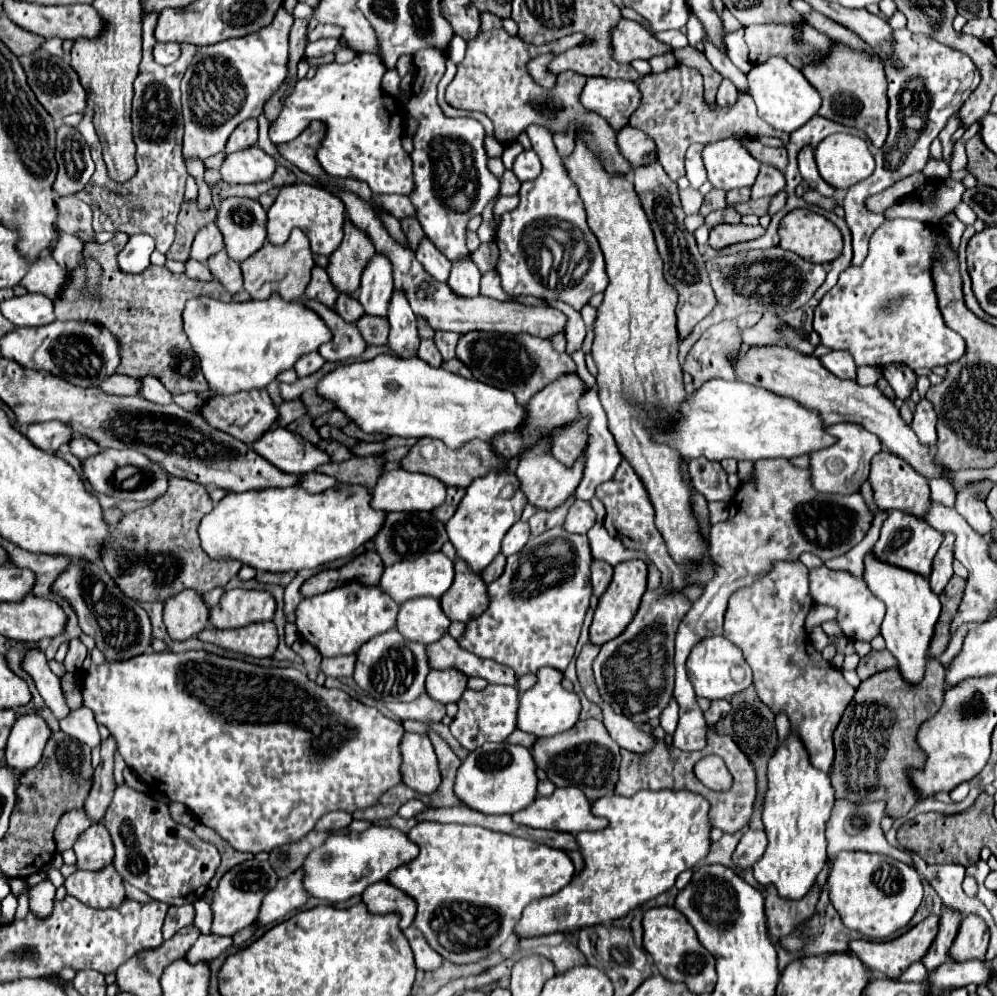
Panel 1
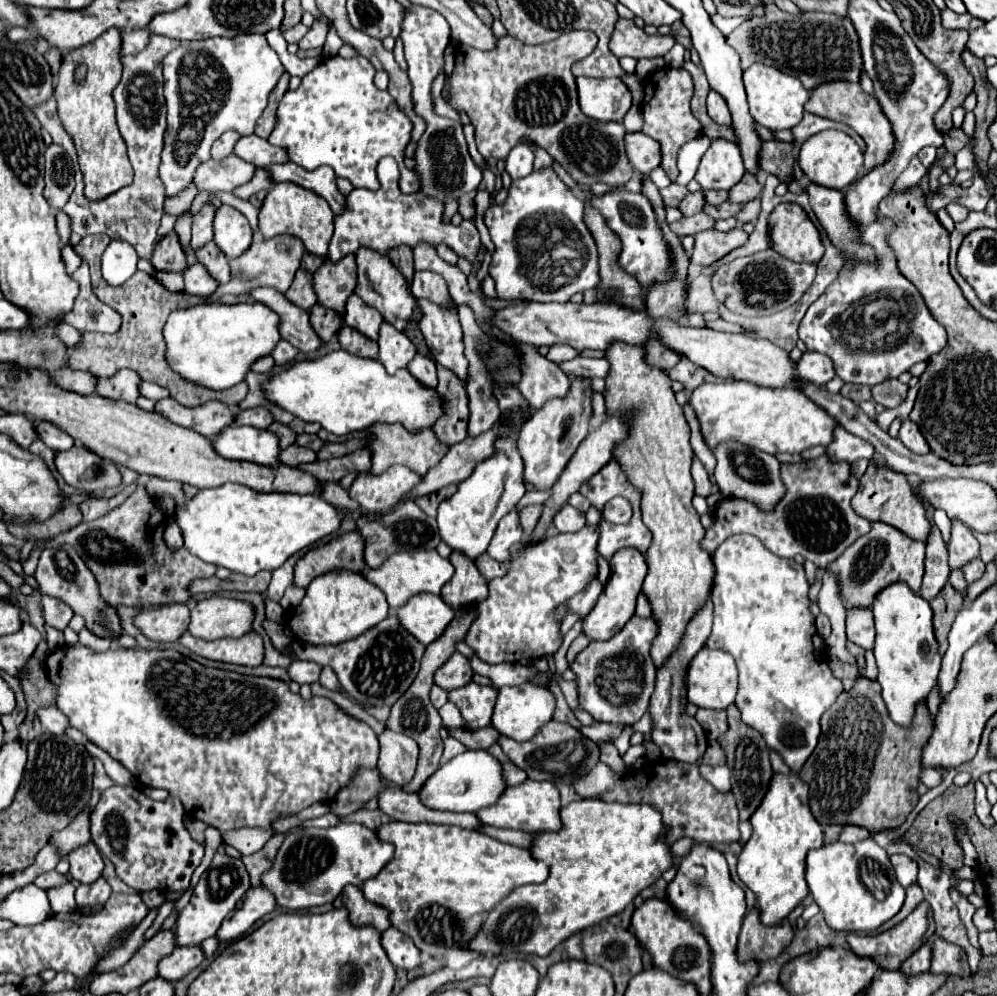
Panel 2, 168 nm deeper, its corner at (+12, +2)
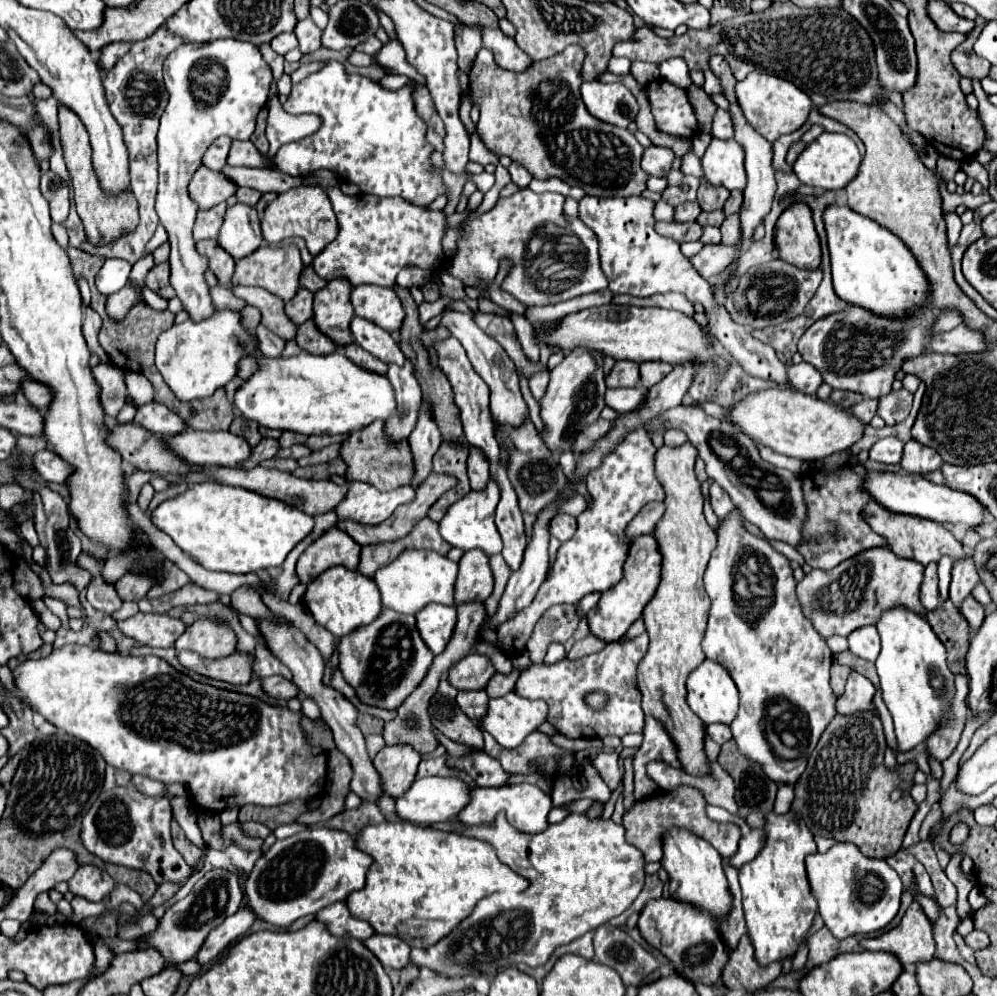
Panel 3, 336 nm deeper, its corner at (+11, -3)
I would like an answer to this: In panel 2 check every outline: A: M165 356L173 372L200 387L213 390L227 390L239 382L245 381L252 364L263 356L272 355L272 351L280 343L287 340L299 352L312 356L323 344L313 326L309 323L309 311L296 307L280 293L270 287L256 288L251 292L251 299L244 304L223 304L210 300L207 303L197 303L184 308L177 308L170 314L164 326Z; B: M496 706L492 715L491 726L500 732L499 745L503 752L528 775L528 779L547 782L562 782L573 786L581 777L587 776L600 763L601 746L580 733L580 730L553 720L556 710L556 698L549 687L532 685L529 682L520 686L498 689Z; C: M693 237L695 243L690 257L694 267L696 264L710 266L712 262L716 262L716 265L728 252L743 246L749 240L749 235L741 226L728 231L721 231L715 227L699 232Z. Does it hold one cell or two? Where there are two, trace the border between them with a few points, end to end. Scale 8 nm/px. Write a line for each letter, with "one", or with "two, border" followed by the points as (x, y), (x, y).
A: two, border (250, 299), (265, 303), (278, 316), (280, 321), (279, 333), (283, 338)
B: two, border (552, 720), (548, 721), (530, 739), (524, 741), (518, 741), (506, 735), (501, 736)
C: one

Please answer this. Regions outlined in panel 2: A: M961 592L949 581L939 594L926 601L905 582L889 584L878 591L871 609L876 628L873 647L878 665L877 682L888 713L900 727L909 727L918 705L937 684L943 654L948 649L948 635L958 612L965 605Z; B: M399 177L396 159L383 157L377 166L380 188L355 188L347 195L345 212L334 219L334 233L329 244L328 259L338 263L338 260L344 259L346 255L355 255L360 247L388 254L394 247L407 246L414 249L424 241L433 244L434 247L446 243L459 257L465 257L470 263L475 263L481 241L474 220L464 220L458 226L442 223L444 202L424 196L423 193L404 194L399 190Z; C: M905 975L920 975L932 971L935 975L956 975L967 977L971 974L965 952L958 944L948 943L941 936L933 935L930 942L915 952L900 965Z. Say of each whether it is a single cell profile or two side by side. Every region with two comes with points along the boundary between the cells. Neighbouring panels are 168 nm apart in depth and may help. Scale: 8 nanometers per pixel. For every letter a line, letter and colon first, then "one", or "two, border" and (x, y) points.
A: two, border (929, 601), (937, 651), (942, 655)
B: one
C: two, border (930, 942), (931, 956), (930, 970)

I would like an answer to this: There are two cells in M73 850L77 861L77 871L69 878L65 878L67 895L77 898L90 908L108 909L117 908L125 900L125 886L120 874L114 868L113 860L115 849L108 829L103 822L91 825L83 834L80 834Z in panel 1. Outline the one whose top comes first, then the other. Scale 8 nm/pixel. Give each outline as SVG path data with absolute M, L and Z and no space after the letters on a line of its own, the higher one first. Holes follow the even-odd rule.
M103 822L91 825L80 834L73 850L77 859L77 870L99 873L99 870L113 865L115 849Z
M114 865L99 873L77 870L65 878L67 895L77 898L90 908L117 908L125 900L125 886Z

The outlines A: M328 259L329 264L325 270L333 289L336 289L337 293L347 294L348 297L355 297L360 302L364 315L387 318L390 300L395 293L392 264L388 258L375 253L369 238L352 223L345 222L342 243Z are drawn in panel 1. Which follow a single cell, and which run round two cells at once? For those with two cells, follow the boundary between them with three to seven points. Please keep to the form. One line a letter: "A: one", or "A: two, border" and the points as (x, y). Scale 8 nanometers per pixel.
A: two, border (374, 252), (361, 273), (356, 297)

